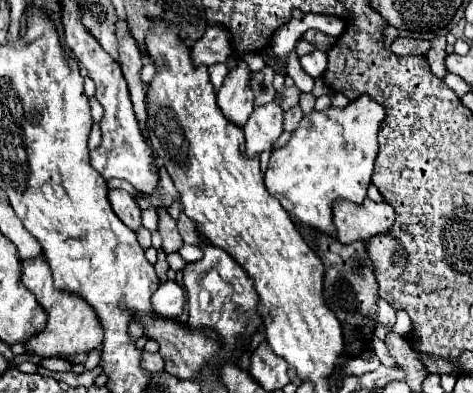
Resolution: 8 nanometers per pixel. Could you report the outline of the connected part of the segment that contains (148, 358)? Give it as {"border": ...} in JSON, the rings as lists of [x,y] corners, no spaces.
{"border":[[[144,351],[142,353],[142,367],[146,371],[152,371],[152,373],[160,373],[166,369],[166,359],[160,355],[160,353],[148,353]]]}

